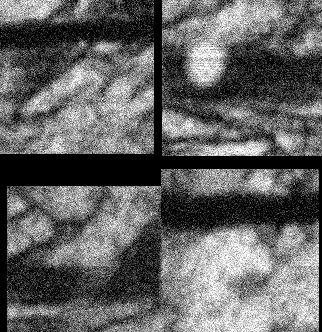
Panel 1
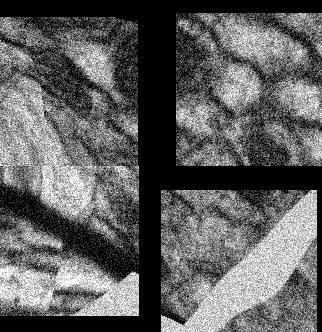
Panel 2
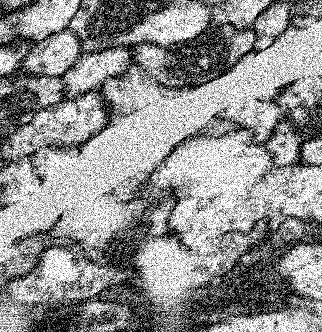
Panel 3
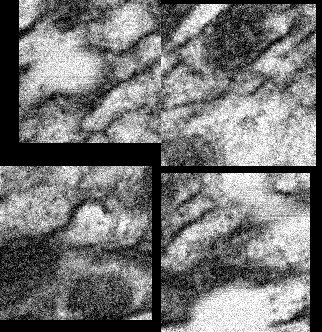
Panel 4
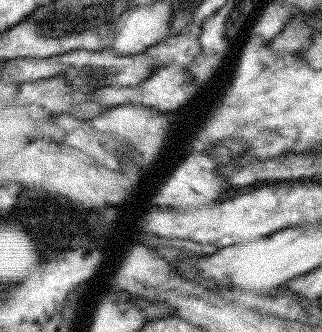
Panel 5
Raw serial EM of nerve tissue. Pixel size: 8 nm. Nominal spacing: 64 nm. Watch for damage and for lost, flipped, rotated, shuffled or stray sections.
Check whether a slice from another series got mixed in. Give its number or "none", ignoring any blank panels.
none

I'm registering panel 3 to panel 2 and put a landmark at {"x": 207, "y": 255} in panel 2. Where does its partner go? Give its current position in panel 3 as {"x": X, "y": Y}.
{"x": 60, "y": 231}

